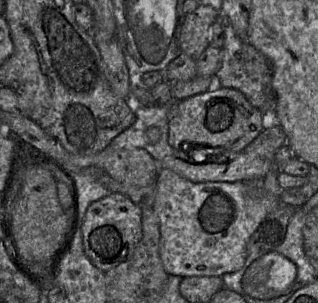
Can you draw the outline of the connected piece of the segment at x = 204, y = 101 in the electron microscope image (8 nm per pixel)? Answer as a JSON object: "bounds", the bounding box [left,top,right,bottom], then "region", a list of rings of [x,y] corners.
{"bounds":[168,87,265,152],"region":[[[221,87],[221,88],[218,88],[214,91],[207,91],[205,93],[201,93],[201,94],[197,94],[197,95],[194,95],[194,96],[191,96],[191,97],[188,97],[186,99],[183,99],[183,100],[180,100],[180,101],[172,101],[171,104],[168,104],[170,106],[170,119],[169,119],[169,132],[168,132],[168,143],[169,145],[174,148],[175,150],[177,151],[181,151],[181,152],[185,152],[185,149],[188,147],[189,150],[188,152],[191,152],[191,151],[200,151],[200,150],[203,150],[205,152],[207,152],[207,148],[209,146],[212,146],[215,150],[217,149],[220,149],[220,147],[223,147],[223,146],[227,146],[227,149],[226,150],[220,150],[220,152],[222,151],[230,151],[230,152],[243,152],[243,150],[263,131],[263,129],[265,128],[264,127],[264,116],[262,115],[262,113],[260,112],[260,110],[258,110],[257,108],[253,107],[249,101],[246,99],[246,97],[238,90],[236,89],[232,89],[232,88],[225,88],[225,87]]]}

